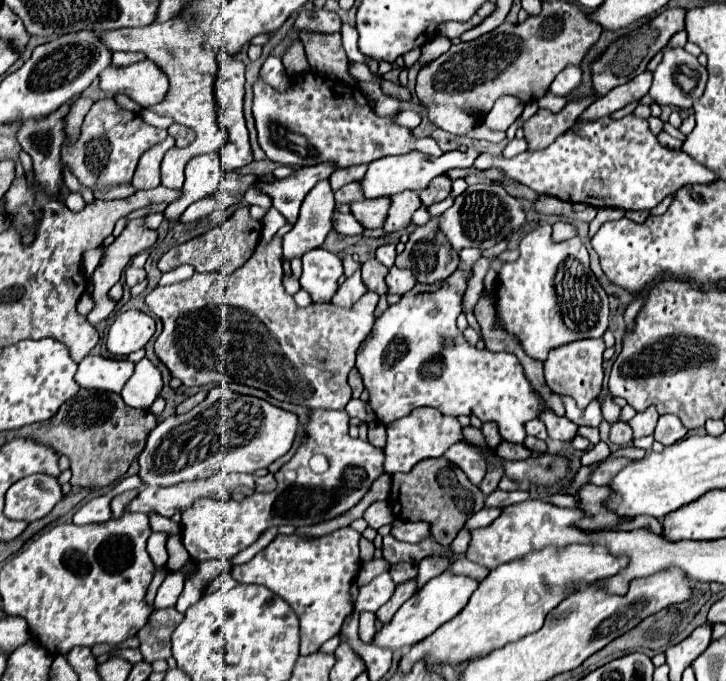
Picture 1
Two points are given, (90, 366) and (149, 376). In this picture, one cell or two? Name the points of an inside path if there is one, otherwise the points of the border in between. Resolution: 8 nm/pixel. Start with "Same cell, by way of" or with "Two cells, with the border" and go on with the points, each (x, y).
Two cells, with the border (121, 393), (124, 389), (124, 386), (128, 383), (128, 380), (130, 380), (130, 378), (133, 376), (133, 373), (135, 372), (136, 363)

